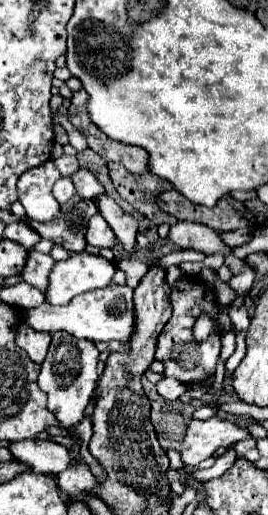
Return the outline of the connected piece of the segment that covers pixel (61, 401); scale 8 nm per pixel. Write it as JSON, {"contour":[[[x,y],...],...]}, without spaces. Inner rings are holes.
{"contour":[[[57,331],[53,335],[53,341],[49,345],[49,353],[45,361],[41,363],[41,373],[37,379],[37,385],[41,391],[49,395],[47,407],[57,415],[61,421],[61,427],[71,427],[79,423],[85,417],[85,407],[93,395],[93,389],[97,385],[97,363],[99,363],[99,351],[93,341],[89,339],[75,339],[73,335],[67,335],[65,331]]]}

